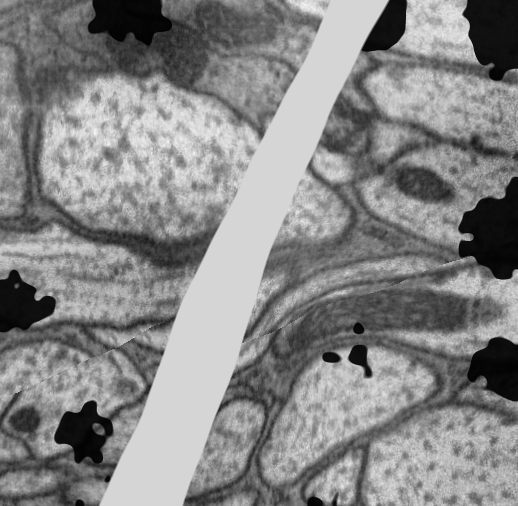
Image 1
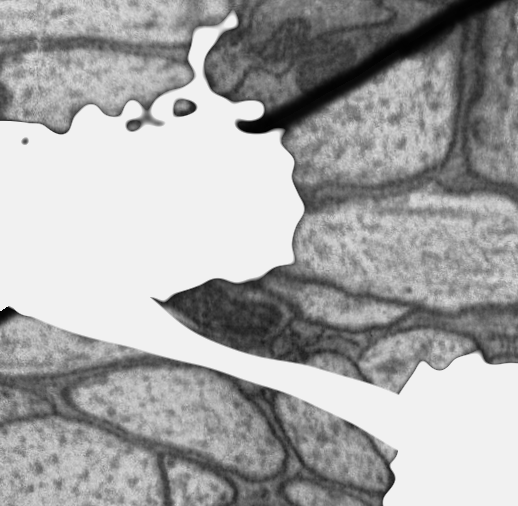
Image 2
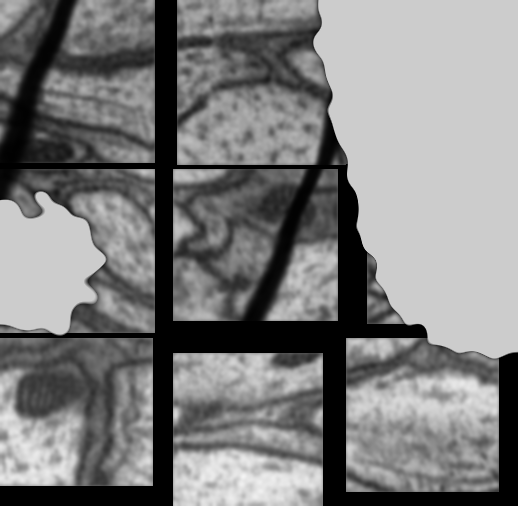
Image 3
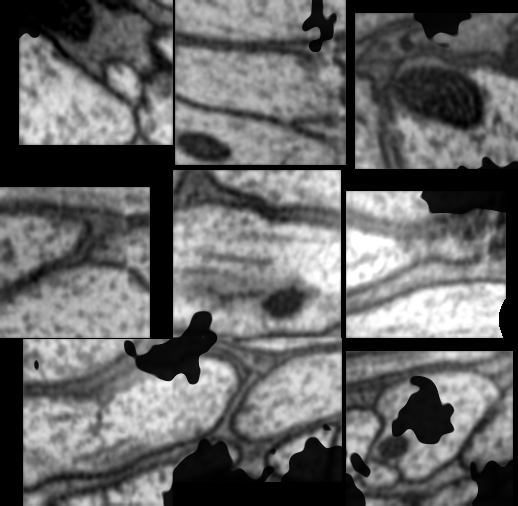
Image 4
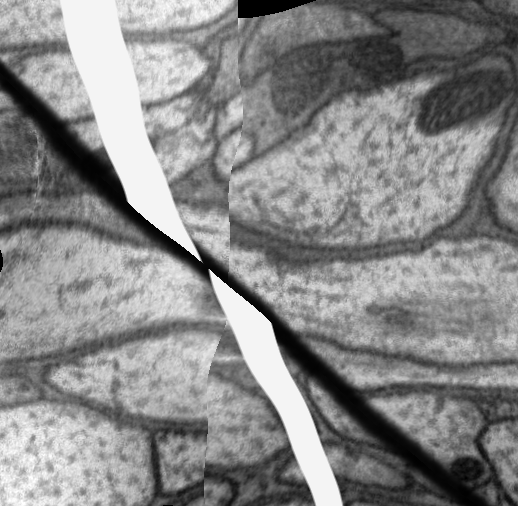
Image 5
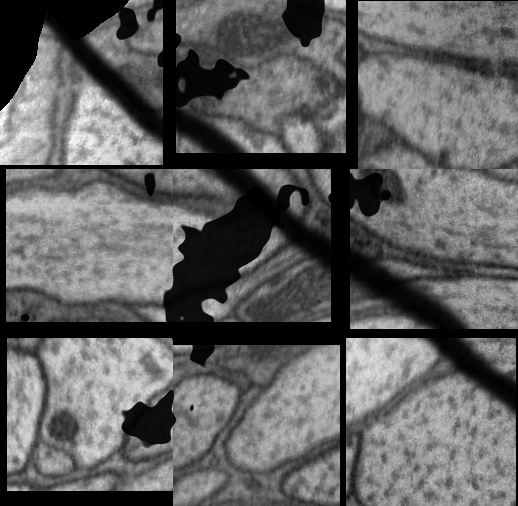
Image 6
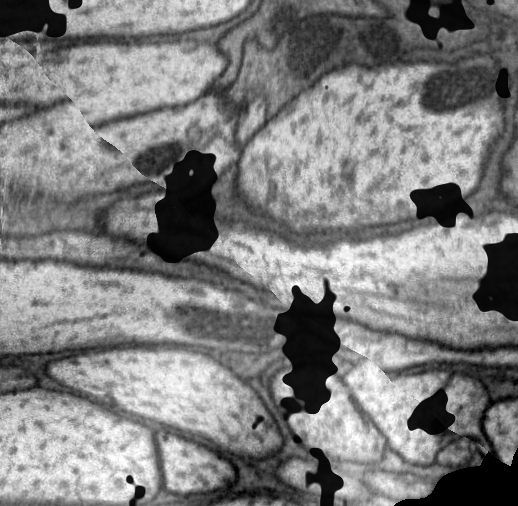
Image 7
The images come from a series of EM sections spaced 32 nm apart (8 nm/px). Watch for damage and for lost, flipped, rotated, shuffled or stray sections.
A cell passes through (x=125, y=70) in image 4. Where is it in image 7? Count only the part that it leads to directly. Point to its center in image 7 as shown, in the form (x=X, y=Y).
(x=248, y=121)

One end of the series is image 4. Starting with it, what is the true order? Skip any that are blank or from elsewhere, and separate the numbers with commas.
4, 5, 7, 3, 2, 6, 1

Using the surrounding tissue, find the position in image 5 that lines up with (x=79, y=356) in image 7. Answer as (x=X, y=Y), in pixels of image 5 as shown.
(x=87, y=357)

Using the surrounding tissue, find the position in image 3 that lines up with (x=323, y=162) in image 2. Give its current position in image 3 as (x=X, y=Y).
(x=120, y=38)

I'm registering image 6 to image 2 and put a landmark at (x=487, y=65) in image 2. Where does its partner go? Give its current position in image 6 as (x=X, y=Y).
(x=38, y=97)

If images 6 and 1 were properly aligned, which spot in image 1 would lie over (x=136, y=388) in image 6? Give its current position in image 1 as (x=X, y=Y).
(x=106, y=396)

